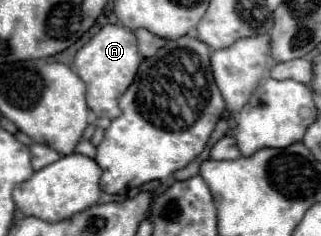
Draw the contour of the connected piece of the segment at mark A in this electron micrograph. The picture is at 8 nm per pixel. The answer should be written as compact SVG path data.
M105 25L87 45L83 45L77 51L73 61L73 71L85 81L87 105L97 117L107 117L107 119L119 117L121 109L117 101L135 79L141 59L143 57L137 51L137 39L133 31L123 25Z

